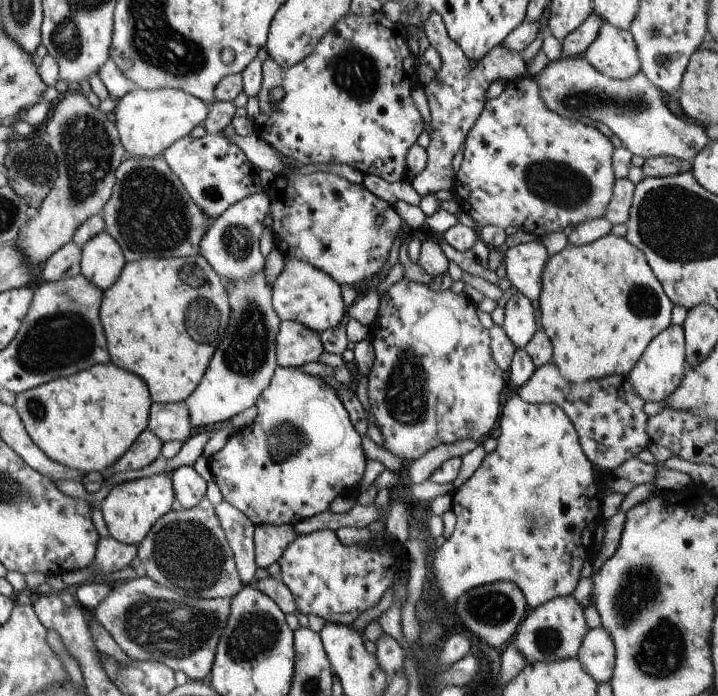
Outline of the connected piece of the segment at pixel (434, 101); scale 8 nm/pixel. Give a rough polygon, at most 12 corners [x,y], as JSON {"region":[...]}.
{"region":[[428,11],[423,26],[440,67],[422,86],[432,130],[420,198],[450,191],[451,161],[496,79],[529,76],[503,45],[477,64]]}

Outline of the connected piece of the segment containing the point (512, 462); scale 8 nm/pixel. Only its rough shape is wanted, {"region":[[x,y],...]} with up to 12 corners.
{"region":[[511,396],[450,496],[443,609],[513,582],[571,595],[603,522],[557,404]]}

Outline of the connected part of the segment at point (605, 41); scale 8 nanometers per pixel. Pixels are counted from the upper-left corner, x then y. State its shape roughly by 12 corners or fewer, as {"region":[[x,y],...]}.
{"region":[[605,20],[581,56],[614,79],[640,70],[629,31]]}

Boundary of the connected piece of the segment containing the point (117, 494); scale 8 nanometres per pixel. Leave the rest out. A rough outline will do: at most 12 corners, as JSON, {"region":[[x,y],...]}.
{"region":[[167,474],[113,485],[99,510],[109,535],[140,544],[171,511]]}

